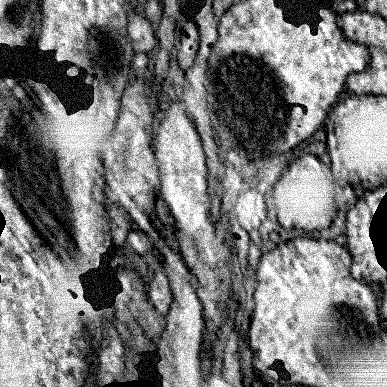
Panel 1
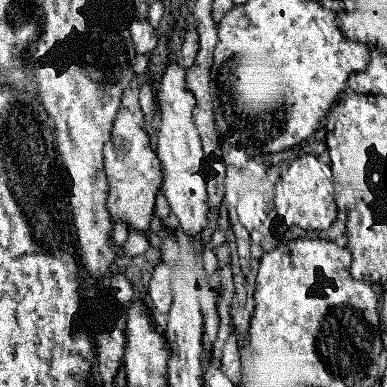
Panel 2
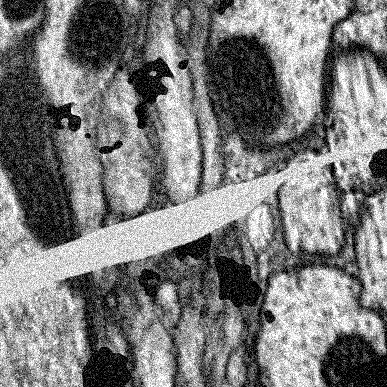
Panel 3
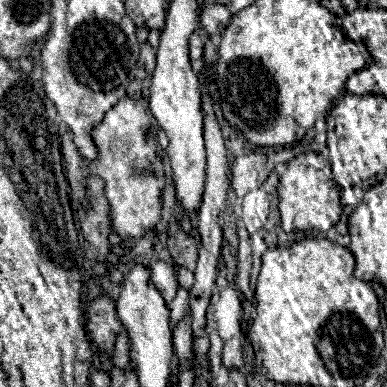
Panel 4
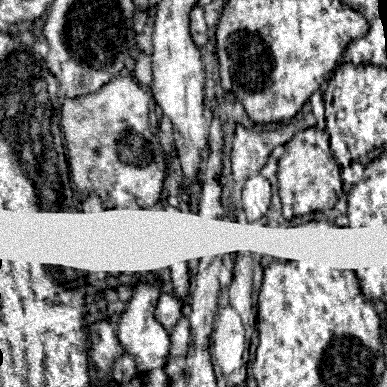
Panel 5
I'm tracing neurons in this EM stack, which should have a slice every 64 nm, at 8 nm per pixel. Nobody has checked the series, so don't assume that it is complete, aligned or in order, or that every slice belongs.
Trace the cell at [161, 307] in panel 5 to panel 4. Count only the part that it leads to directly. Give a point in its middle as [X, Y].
[164, 278]

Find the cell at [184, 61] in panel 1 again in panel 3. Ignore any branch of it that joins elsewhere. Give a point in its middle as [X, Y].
[183, 20]

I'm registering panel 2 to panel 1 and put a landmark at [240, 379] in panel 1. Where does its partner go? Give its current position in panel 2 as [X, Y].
[240, 379]

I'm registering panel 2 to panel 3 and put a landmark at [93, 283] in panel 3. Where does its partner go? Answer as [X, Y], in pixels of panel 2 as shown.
[87, 265]

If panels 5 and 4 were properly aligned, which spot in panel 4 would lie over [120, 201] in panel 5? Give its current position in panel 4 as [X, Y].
[122, 228]

